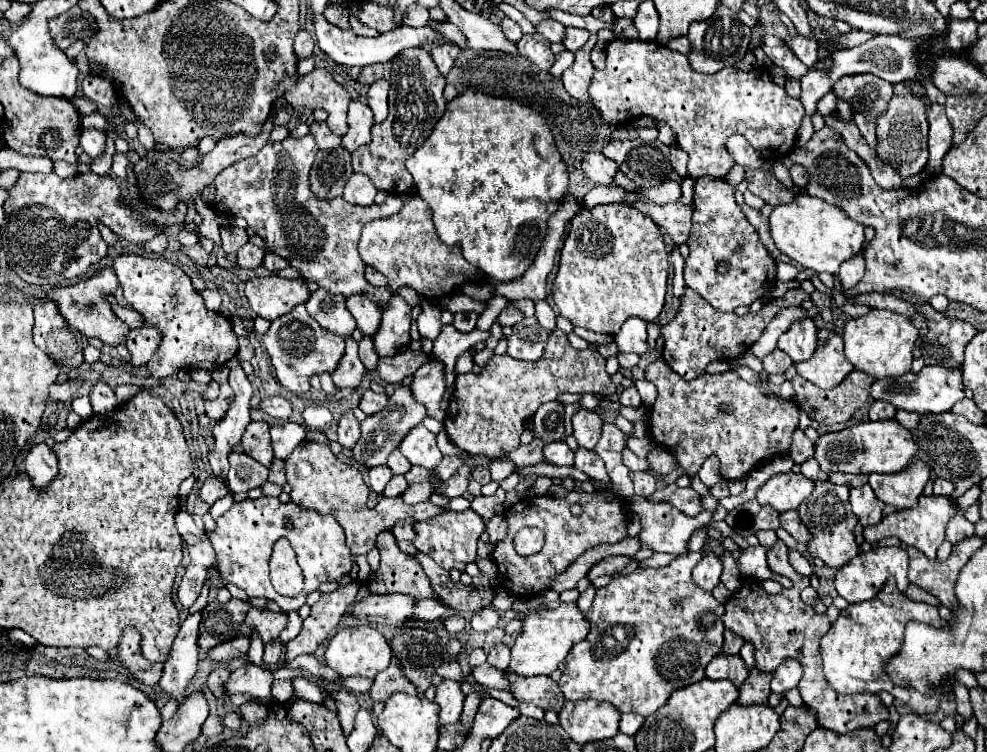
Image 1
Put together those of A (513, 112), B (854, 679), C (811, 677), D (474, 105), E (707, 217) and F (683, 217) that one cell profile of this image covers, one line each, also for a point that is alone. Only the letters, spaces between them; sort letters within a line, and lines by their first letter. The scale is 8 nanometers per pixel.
A D
B
C
E
F

